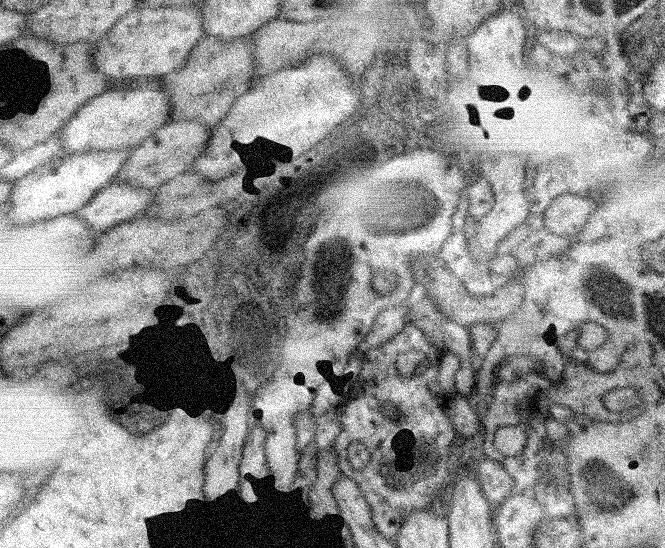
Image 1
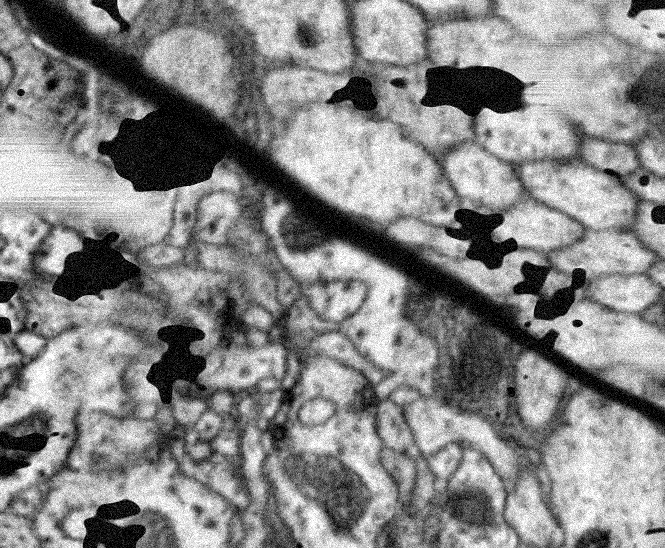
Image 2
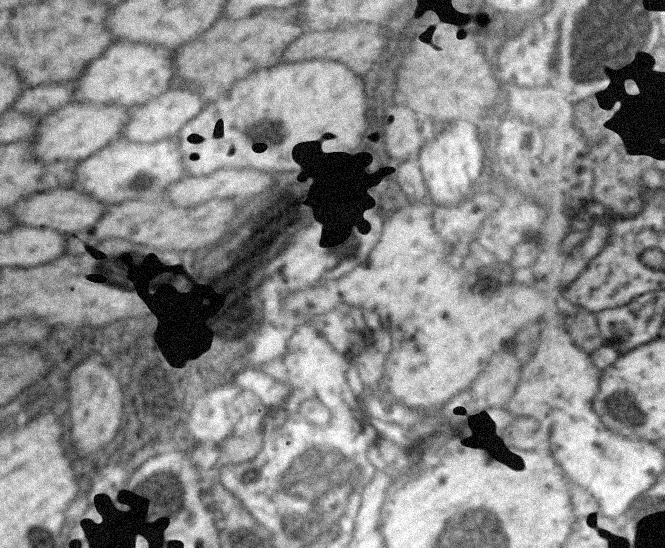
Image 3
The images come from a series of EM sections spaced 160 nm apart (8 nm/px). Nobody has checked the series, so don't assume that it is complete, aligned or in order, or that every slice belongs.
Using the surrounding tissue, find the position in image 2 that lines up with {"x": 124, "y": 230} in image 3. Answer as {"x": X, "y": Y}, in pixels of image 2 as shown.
{"x": 487, "y": 277}

